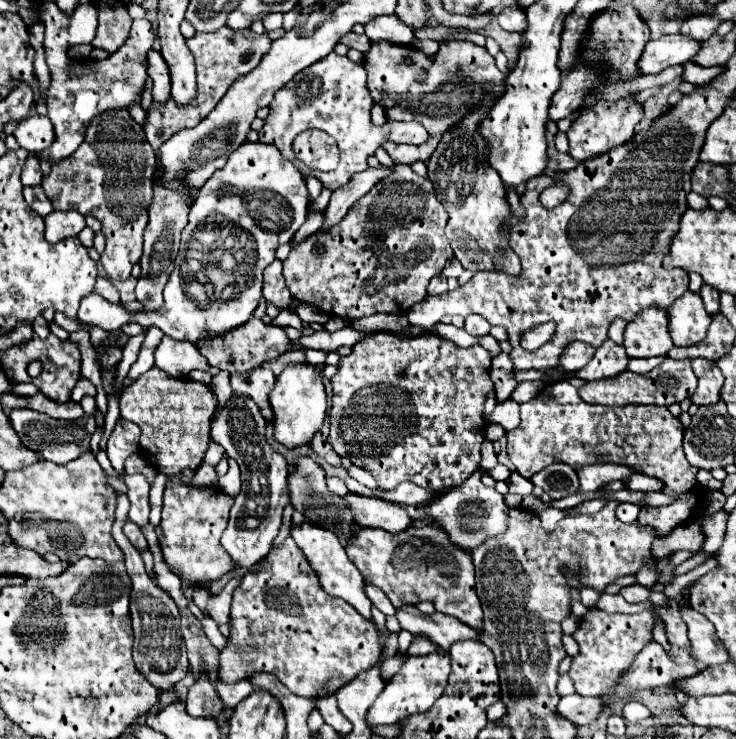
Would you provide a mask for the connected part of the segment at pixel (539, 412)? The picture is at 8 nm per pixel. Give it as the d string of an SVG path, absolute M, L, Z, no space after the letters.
M550 382L540 390L536 398L532 398L526 404L520 404L520 414L520 426L516 430L510 430L506 438L508 456L524 478L532 478L536 472L540 472L556 460L562 460L572 468L596 462L614 462L632 466L636 472L656 476L664 480L664 492L680 496L680 500L670 506L642 508L638 522L652 526L656 534L668 534L674 526L690 518L692 510L702 502L702 494L692 494L692 490L700 492L694 480L698 470L688 464L682 452L684 428L680 420L674 418L664 406L584 404L584 400L580 400L578 396L578 390L568 382Z

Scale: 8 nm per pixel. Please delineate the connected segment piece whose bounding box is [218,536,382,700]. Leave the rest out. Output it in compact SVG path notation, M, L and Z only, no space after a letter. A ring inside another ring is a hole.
M290 536L282 546L272 546L268 556L256 564L256 570L240 580L240 586L234 590L230 626L230 644L220 652L218 666L218 674L224 682L238 682L254 672L270 672L294 694L314 700L334 694L360 672L376 666L382 654L382 640L374 622L360 616L346 600L326 594L314 568Z

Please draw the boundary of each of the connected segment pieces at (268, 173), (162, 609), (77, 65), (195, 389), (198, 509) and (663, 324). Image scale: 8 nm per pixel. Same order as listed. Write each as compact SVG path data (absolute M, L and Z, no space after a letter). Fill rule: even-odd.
M244 142L230 154L226 166L214 172L214 176L208 178L196 194L196 200L190 208L190 220L181 234L181 242L192 240L192 232L196 232L196 228L204 224L210 214L222 214L224 218L240 224L240 228L252 234L258 252L256 268L264 270L274 260L276 248L280 244L292 242L296 230L308 216L308 192L304 188L304 178L292 162L284 162L278 148L274 148L272 144ZM258 200L262 208L260 216L264 216L264 228L260 226L260 220L254 218L258 216L258 212L254 214L252 210L248 210L248 202L252 208L258 204Z
M120 492L116 498L116 520L112 526L112 536L126 556L124 560L126 570L132 578L130 614L132 614L132 628L134 628L134 662L136 662L136 668L146 676L146 680L152 686L156 686L158 690L170 690L176 682L180 682L188 674L186 644L180 632L180 610L164 590L152 584L150 576L144 570L140 552L124 536L122 528L128 522L128 510L130 510L130 500L126 494Z
M48 2L42 6L40 20L46 24L46 62L50 66L52 84L48 88L48 118L54 124L56 140L36 156L40 160L46 160L50 164L56 164L64 160L64 156L70 156L76 152L76 148L82 144L82 138L86 134L88 122L106 110L116 108L128 108L142 100L142 94L146 90L146 78L148 78L148 66L146 66L146 54L152 50L152 44L156 40L152 32L152 24L148 20L134 20L132 32L126 40L126 44L110 58L98 60L98 62L76 62L66 52L74 44L90 44L96 36L96 8L92 4L79 5L73 14L60 12L60 8L54 2ZM84 24L84 26L74 26Z
M150 368L146 374L140 378L132 380L126 388L122 388L120 396L120 416L124 420L134 422L142 430L140 438L140 448L148 462L162 474L180 474L184 470L196 470L202 464L204 450L208 448L208 438L210 438L210 418L216 408L216 396L210 386L194 382L190 378L170 378L166 372L160 368Z
M166 484L164 506L162 506L162 538L160 548L166 564L174 574L188 578L200 586L206 580L218 580L232 570L232 558L220 546L220 536L228 524L232 498L220 488L190 488L184 484Z
M646 308L624 332L624 348L630 358L652 358L666 356L672 348L668 332L668 318L664 310Z

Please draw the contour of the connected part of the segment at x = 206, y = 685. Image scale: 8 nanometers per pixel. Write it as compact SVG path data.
M200 672L194 686L188 690L186 698L186 710L192 716L204 716L204 718L220 718L224 704L220 696L216 694L214 686L210 684L210 676L206 672Z

